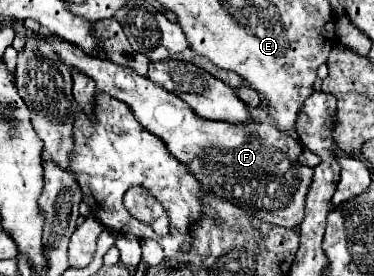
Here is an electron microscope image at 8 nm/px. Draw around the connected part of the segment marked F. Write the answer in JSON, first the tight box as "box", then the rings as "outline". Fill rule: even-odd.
{"box":[48,37,312,227],"outline":[[[48,37],[58,49],[68,67],[76,67],[96,81],[96,89],[124,101],[136,119],[156,137],[166,141],[170,153],[190,167],[202,187],[232,205],[246,209],[246,213],[274,225],[298,227],[304,219],[306,195],[312,183],[312,169],[298,161],[304,151],[300,139],[280,131],[272,123],[252,121],[250,125],[230,125],[224,121],[206,121],[198,117],[190,105],[178,95],[162,89],[150,77],[138,75],[134,69],[116,65],[108,59],[86,55],[74,43],[60,37]]]}

